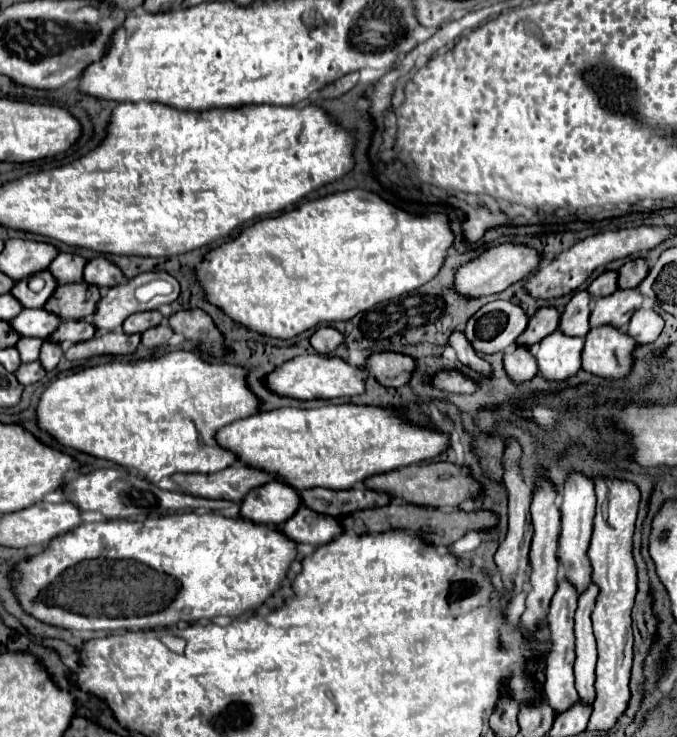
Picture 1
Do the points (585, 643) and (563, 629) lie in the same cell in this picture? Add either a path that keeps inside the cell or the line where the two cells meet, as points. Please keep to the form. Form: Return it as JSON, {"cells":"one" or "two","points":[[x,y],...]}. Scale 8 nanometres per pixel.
{"cells":"two","points":[[578,596],[577,609],[574,617],[574,633],[576,638],[575,686],[578,690],[579,700]]}

